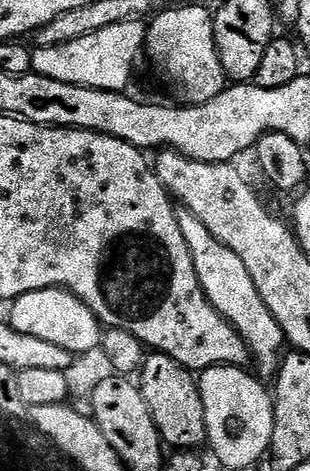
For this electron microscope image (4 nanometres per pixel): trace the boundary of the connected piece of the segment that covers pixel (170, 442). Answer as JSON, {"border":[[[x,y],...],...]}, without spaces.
{"border":[[[161,352],[145,355],[140,365],[138,383],[142,398],[146,398],[146,406],[150,410],[150,418],[154,418],[154,426],[160,432],[161,441],[172,450],[200,450],[208,443],[206,434],[206,414],[202,410],[202,394],[197,377],[189,369],[182,367],[174,358]]]}

